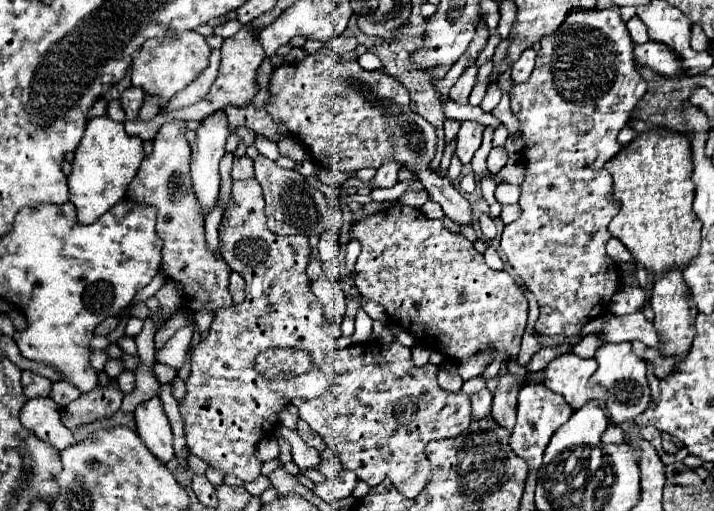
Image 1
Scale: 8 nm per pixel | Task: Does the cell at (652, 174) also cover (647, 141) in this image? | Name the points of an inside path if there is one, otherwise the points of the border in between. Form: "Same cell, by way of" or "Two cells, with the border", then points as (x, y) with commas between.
Same cell, by way of (652, 161)

